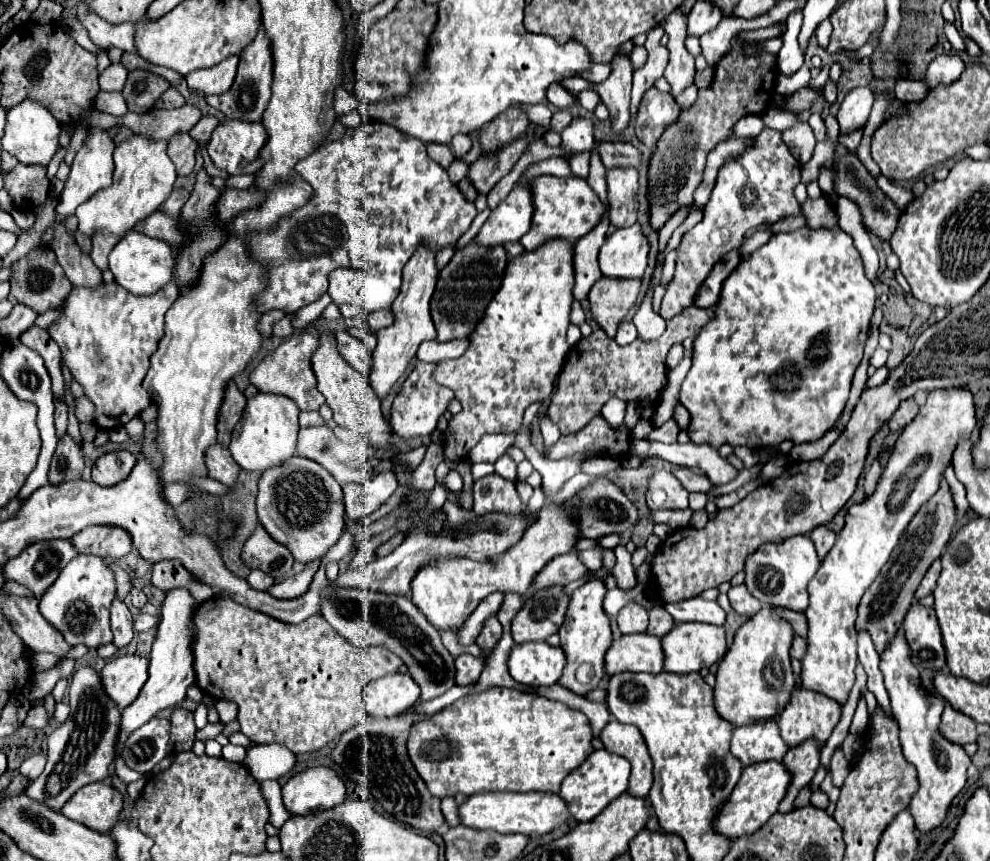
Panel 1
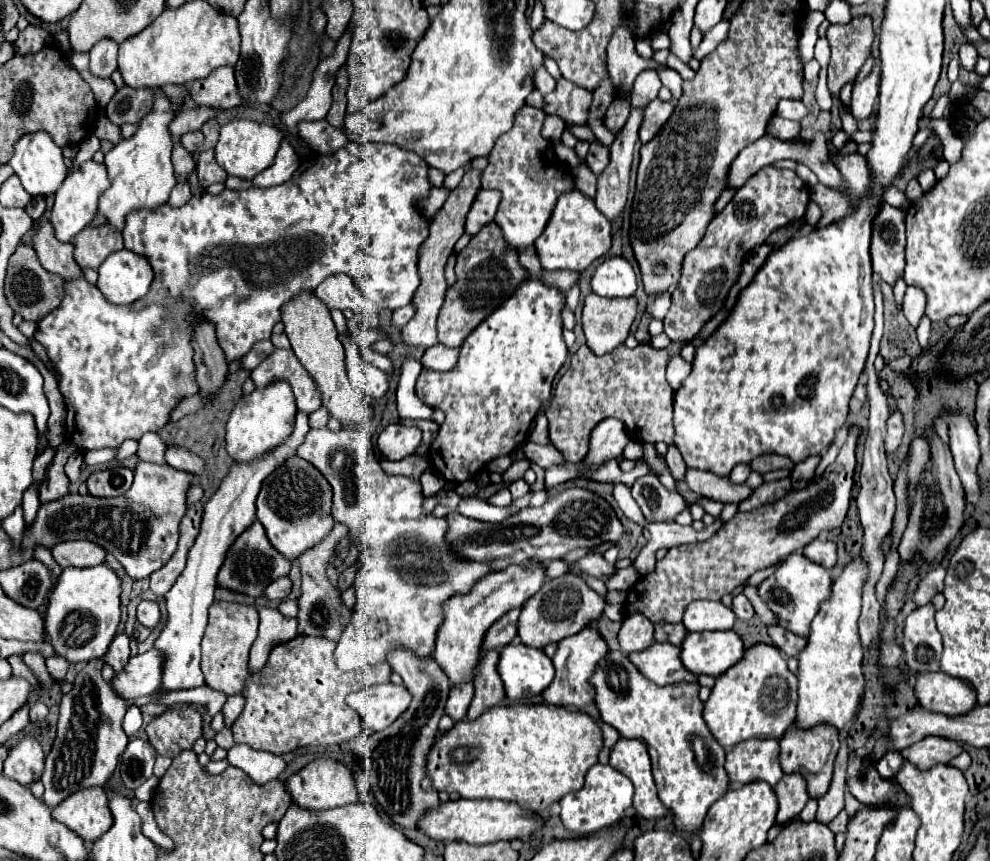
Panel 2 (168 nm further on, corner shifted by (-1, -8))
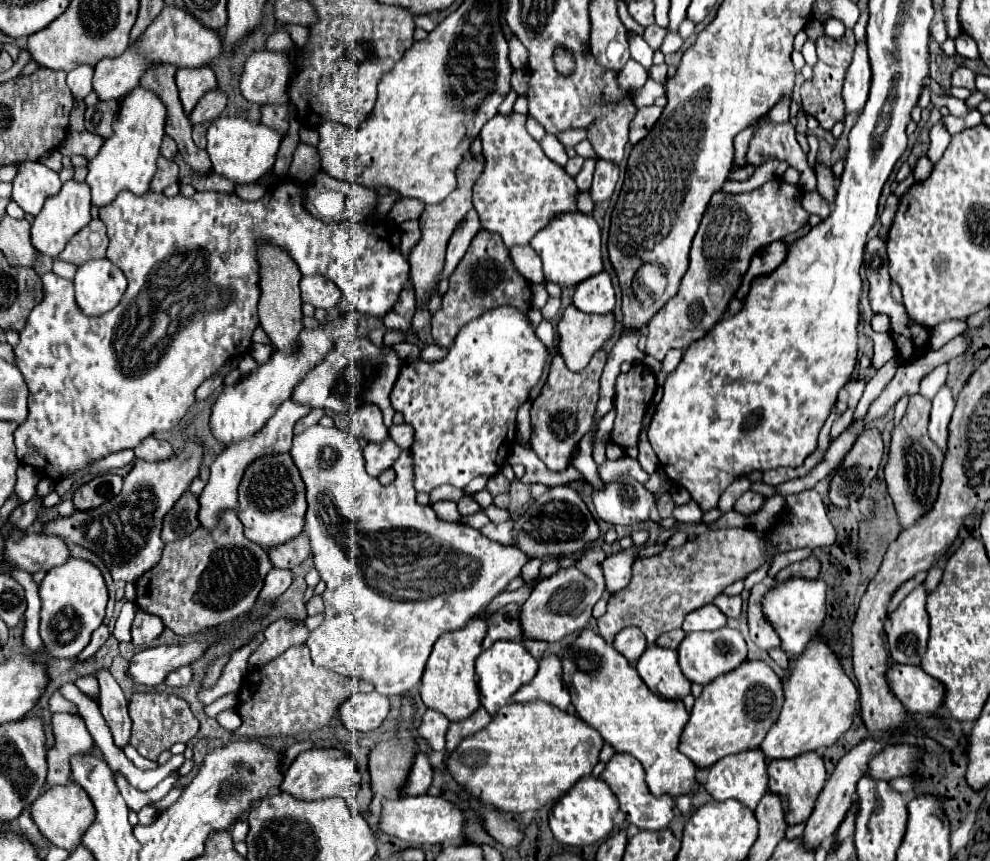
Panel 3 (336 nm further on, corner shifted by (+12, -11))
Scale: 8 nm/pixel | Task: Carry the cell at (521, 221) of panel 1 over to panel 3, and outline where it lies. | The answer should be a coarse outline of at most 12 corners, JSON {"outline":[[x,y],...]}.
{"outline":[[483,129],[473,187],[481,227],[507,249],[553,215],[577,211],[577,185],[525,129]]}

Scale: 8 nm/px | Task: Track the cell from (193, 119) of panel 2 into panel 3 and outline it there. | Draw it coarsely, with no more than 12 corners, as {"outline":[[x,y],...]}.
{"outline":[[221,89],[209,91],[187,115],[191,125],[213,121],[227,105]]}

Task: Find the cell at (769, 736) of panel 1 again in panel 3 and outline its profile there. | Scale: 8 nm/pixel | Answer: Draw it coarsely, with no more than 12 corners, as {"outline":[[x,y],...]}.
{"outline":[[761,749],[727,755],[709,767],[715,801],[755,809],[767,791]]}

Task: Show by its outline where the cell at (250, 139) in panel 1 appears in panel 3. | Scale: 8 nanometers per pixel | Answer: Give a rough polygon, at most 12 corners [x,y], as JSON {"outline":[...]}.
{"outline":[[241,117],[207,129],[213,171],[255,183],[275,163],[281,135]]}

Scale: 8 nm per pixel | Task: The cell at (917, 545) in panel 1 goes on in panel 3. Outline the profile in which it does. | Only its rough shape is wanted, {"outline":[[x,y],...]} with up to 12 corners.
{"outline":[[911,395],[893,429],[887,491],[901,529],[931,511],[943,453],[931,401]]}

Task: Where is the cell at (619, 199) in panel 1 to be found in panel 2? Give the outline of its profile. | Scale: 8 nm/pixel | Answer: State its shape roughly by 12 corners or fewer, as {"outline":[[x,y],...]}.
{"outline":[[642,110],[610,146],[598,176],[596,208],[610,220],[626,204],[632,150]]}

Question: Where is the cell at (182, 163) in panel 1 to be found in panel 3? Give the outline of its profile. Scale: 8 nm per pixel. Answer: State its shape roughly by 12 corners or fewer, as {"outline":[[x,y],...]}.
{"outline":[[165,157],[157,159],[151,191],[161,193],[179,181],[179,165]]}

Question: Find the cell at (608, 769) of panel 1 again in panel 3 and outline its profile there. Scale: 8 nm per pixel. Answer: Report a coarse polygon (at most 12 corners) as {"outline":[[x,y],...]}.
{"outline":[[585,775],[549,813],[563,845],[591,845],[613,829],[611,787]]}

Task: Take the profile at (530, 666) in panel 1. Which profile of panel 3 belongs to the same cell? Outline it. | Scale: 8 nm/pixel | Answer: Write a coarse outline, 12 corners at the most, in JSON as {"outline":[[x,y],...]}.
{"outline":[[521,641],[477,657],[481,705],[495,715],[537,675]]}

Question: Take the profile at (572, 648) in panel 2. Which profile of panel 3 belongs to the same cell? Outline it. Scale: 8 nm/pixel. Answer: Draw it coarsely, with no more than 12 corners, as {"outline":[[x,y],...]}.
{"outline":[[547,655],[531,683],[511,701],[571,705],[561,655]]}

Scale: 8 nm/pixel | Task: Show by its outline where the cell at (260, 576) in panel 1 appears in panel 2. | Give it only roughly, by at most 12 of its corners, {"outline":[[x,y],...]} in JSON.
{"outline":[[288,576],[266,588],[266,598],[284,600],[292,590]]}

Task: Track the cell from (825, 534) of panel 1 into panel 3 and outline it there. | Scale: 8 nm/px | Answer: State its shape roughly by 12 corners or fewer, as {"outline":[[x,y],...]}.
{"outline":[[811,553],[807,559],[781,569],[777,581],[787,577],[815,579],[821,563]]}

